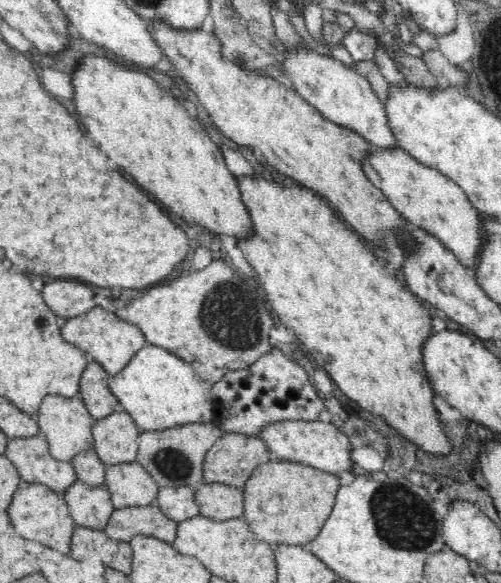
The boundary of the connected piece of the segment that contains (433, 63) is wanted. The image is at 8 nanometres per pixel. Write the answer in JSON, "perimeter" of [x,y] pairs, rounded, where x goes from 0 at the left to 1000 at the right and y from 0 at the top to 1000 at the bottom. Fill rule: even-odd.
{"perimeter":[[[876,84],[844,87],[842,103],[870,132],[876,149],[908,148],[920,154],[932,149],[932,127],[898,110]]]}

